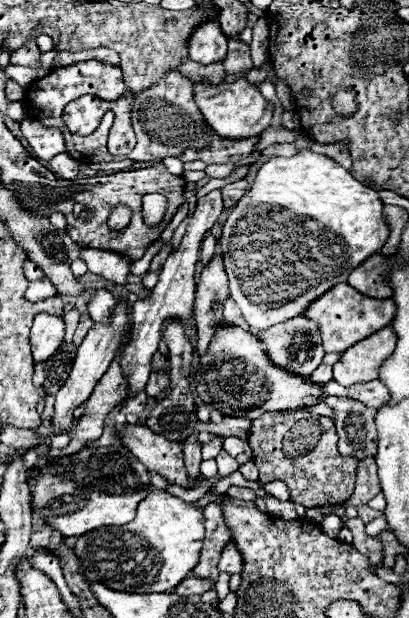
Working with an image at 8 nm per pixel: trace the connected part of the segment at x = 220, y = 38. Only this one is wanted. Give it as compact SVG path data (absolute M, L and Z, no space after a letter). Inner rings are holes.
M202 20L188 38L188 56L200 64L222 60L226 56L226 42L228 38L222 34L218 20Z

